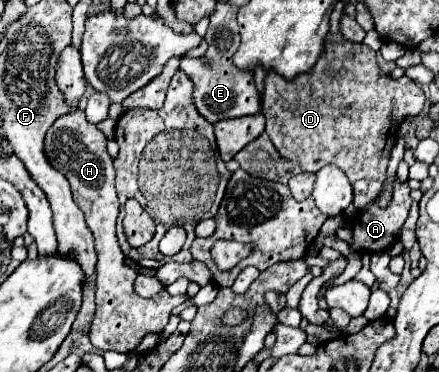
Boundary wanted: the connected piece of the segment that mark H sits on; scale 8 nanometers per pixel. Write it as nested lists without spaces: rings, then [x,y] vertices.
[[[82,110],[60,116],[46,134],[44,144],[50,164],[60,170],[70,186],[76,204],[84,210],[86,222],[96,238],[98,252],[98,286],[96,286],[96,314],[90,326],[90,342],[100,350],[132,352],[142,336],[148,332],[160,332],[170,320],[174,308],[184,302],[184,296],[172,296],[166,290],[154,298],[140,298],[134,290],[136,270],[124,266],[124,254],[116,238],[116,216],[118,216],[118,198],[114,190],[114,158],[106,152],[106,136],[98,130],[96,124],[86,120]]]

